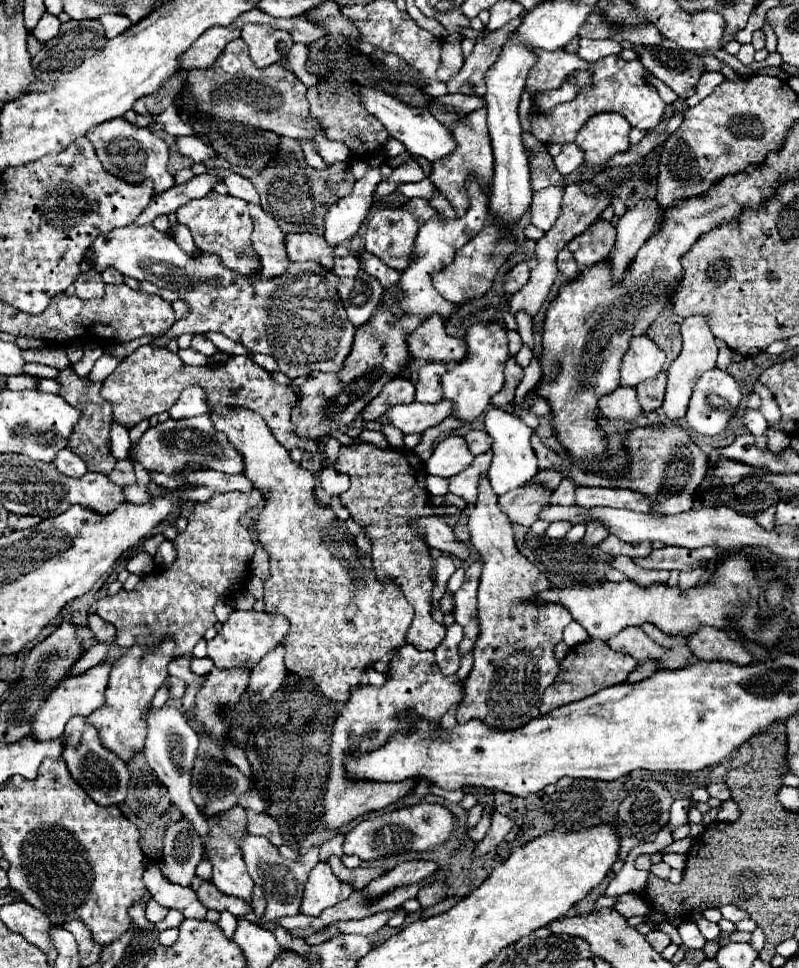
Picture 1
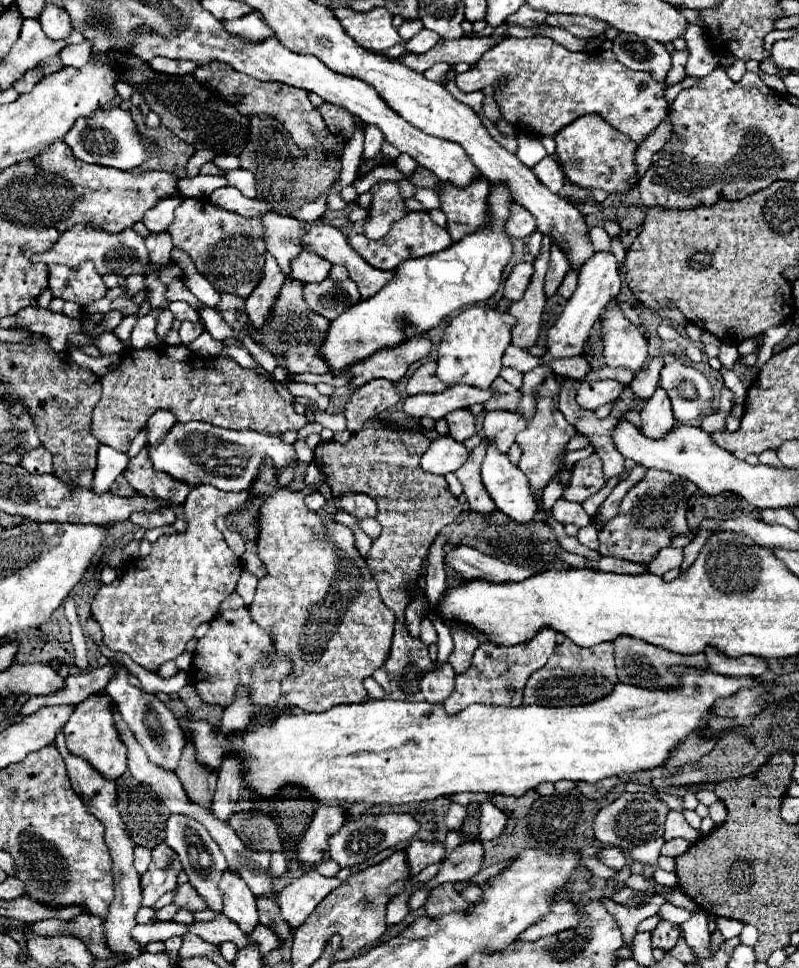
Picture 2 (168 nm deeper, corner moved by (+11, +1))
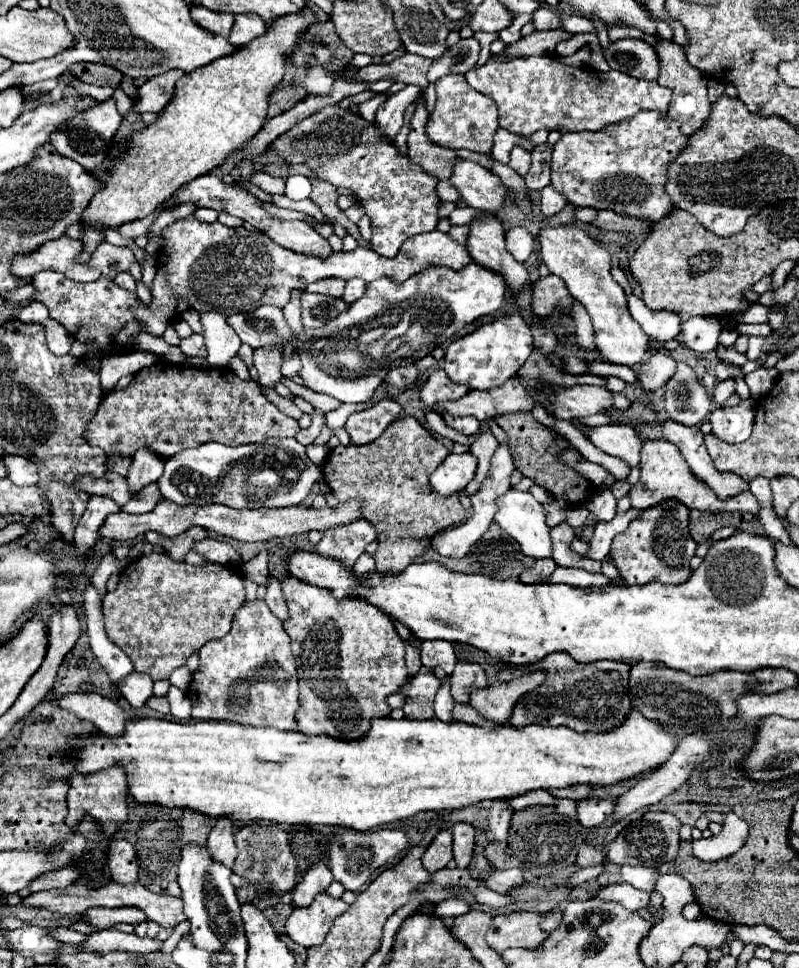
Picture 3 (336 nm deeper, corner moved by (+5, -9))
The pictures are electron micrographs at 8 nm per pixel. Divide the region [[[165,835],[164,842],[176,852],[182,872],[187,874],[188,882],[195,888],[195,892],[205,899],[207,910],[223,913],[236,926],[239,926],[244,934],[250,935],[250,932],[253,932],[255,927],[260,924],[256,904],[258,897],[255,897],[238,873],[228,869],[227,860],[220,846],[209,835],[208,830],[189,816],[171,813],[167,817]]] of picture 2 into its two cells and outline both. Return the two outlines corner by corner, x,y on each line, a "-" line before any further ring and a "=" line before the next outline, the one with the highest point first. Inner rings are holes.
171,813
167,817
165,835
166,840
164,842
176,852
181,863
182,872
187,874
188,882
195,888
195,892
198,892
199,896
205,899
207,910
222,914
224,900
220,892
219,883
223,873
228,870
228,865
220,846
216,844
202,824
183,814
=
228,869
219,883
224,900
223,914
234,922
244,934
250,935
260,924
257,900
245,880
238,873

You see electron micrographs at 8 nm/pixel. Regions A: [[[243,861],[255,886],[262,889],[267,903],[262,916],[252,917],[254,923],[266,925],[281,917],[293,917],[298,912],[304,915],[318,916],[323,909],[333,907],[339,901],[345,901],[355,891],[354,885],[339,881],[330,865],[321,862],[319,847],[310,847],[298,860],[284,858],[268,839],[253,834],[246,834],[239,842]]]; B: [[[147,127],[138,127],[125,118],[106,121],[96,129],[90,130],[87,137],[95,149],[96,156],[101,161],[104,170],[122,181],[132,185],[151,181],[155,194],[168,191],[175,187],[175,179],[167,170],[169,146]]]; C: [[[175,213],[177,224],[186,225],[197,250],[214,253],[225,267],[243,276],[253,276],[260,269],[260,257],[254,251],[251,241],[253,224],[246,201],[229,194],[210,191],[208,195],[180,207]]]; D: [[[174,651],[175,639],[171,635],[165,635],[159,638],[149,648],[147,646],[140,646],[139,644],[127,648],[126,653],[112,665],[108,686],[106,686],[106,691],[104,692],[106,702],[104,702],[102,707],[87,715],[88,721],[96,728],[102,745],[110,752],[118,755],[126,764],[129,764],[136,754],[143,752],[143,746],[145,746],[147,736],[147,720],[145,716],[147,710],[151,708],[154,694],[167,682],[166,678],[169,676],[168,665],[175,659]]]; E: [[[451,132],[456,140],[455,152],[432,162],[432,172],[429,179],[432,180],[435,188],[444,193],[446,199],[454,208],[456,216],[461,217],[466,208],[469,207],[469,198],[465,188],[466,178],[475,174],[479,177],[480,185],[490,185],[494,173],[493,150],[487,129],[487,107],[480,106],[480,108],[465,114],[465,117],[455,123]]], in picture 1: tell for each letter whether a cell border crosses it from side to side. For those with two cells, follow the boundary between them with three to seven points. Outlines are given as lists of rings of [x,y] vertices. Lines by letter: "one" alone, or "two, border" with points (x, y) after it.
A: two, border (320, 862), (309, 871), (305, 880), (300, 911)
B: one
C: one
D: one
E: one

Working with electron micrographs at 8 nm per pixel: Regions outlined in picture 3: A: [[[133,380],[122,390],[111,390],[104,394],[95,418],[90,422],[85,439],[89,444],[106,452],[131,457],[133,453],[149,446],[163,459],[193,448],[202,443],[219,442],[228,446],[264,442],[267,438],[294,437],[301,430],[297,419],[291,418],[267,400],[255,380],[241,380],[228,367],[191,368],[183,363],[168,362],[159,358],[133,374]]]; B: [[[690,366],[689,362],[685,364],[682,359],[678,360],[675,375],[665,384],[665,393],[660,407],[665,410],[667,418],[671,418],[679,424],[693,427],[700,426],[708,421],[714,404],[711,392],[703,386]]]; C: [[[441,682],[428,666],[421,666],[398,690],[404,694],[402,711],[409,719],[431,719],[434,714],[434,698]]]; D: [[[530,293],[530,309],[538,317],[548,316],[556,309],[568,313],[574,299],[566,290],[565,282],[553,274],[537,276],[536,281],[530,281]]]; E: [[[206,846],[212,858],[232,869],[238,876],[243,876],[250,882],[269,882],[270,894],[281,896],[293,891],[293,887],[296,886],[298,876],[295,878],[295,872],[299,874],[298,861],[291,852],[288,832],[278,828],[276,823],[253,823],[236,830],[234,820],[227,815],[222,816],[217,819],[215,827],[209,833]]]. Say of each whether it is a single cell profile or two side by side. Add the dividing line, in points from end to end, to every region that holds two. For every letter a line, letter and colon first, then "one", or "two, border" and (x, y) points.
A: one
B: one
C: one
D: one
E: two, border (236, 830), (233, 837), (237, 855), (232, 869)

